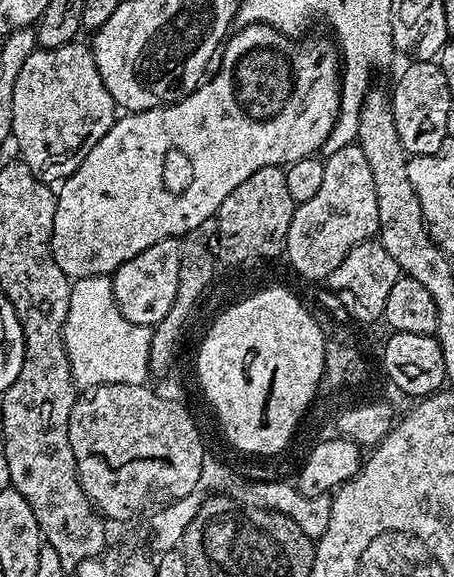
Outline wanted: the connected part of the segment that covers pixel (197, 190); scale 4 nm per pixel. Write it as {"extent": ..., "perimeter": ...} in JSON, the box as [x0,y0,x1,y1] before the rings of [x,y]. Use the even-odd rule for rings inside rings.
{"extent":[51,23,341,278],"perimeter":[[[257,23],[244,28],[235,28],[222,45],[217,67],[210,73],[209,78],[204,79],[203,83],[186,98],[180,100],[178,104],[120,115],[116,119],[115,125],[109,130],[109,134],[105,134],[105,138],[101,138],[101,142],[97,142],[97,146],[93,146],[93,150],[89,150],[89,154],[85,154],[85,162],[81,162],[81,166],[77,166],[74,174],[69,179],[62,181],[61,187],[58,189],[55,217],[51,227],[51,253],[57,266],[61,266],[63,273],[68,278],[111,276],[121,265],[129,262],[129,258],[141,254],[141,250],[162,240],[182,238],[189,230],[204,227],[218,213],[221,202],[225,202],[225,198],[229,198],[229,194],[233,194],[233,190],[237,186],[241,186],[241,182],[245,182],[245,178],[249,178],[249,174],[257,174],[257,170],[261,170],[265,166],[277,168],[297,162],[306,156],[316,155],[322,149],[327,136],[335,126],[335,120],[338,118],[341,59],[334,43],[307,39],[303,38],[298,42],[289,43],[288,37],[267,24]]]}

